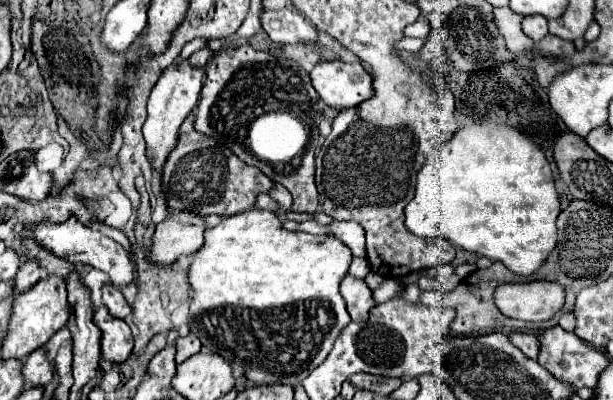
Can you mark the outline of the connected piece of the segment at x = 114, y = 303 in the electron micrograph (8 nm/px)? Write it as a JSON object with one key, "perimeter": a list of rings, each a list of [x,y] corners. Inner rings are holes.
{"perimeter":[[[106,284],[106,286],[102,288],[102,294],[104,294],[104,306],[110,310],[110,314],[112,314],[114,318],[124,320],[124,318],[132,312],[132,308],[128,306],[128,302],[126,302],[126,298],[122,296],[122,292],[120,292],[118,286]]]}

